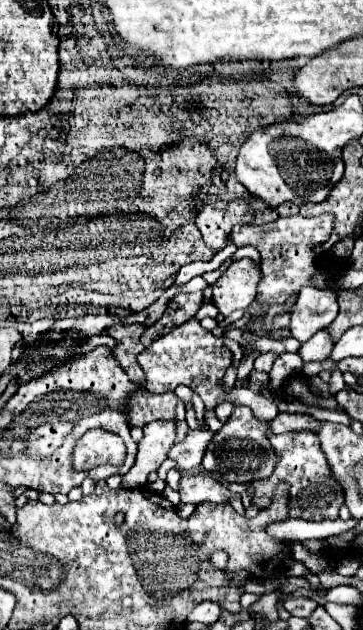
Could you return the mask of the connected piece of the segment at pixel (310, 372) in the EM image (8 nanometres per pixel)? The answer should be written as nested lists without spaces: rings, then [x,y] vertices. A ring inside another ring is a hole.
[[[325,360],[325,362],[305,362],[303,364],[303,372],[307,376],[317,376],[321,370],[331,370],[333,368],[333,360]]]

